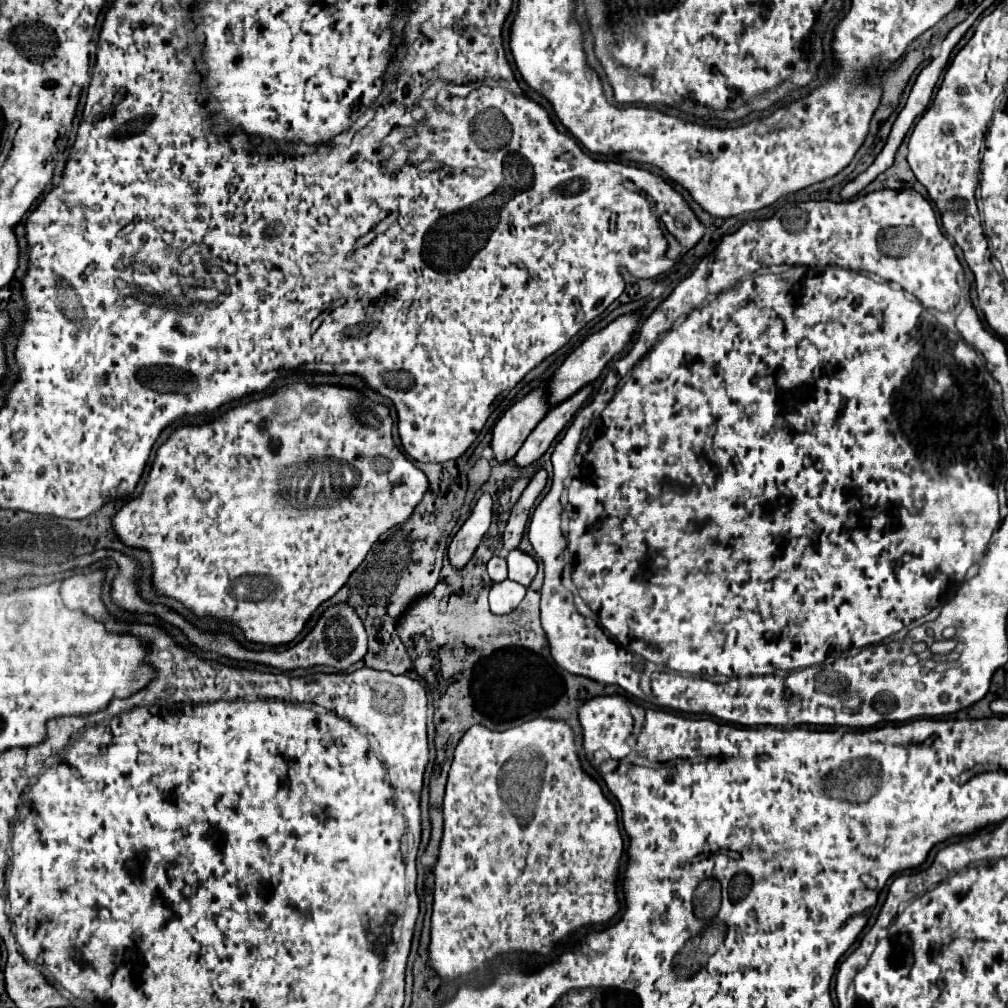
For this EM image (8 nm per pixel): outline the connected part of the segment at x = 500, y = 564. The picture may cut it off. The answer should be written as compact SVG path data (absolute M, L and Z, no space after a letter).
M492 556L488 562L488 574L494 582L500 582L506 578L506 560L500 556Z

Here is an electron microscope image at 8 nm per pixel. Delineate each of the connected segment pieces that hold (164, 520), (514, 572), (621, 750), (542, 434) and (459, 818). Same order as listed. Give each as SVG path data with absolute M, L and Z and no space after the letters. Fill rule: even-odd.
M286 384L278 388L270 398L262 398L258 402L250 402L246 406L236 406L212 424L204 426L184 426L178 428L156 452L150 476L146 486L138 498L132 498L122 510L112 518L114 530L120 540L128 546L144 548L152 554L154 568L154 590L164 596L172 596L180 600L184 606L194 610L198 616L214 616L228 618L238 624L246 638L260 644L288 644L292 638L300 634L306 620L312 612L328 598L332 598L348 580L348 576L360 566L366 558L370 546L390 530L392 526L406 522L416 504L422 500L422 494L428 490L426 475L410 464L406 456L396 448L392 440L392 418L390 410L384 404L374 404L366 400L356 390L346 390L338 386L308 386L308 384ZM300 464L316 464L316 472L324 472L324 480L298 480L296 482L296 466Z
M512 550L506 560L508 560L508 578L528 588L538 572L536 560L522 550Z
M598 696L588 700L580 710L578 710L578 718L582 724L582 738L584 738L584 750L586 756L592 758L592 754L600 748L606 748L612 758L616 760L624 760L626 754L630 752L628 746L628 738L632 736L632 728L634 728L634 718L630 714L630 702L624 696Z
M586 384L576 394L572 394L568 400L564 400L562 404L550 408L548 414L530 432L530 436L518 450L518 456L514 458L514 462L518 466L528 466L528 464L536 462L548 450L548 446L552 444L556 434L566 426L566 422L582 408L582 404L588 400L590 392L592 392L592 384Z
M544 718L528 720L506 732L494 732L484 728L482 724L472 726L462 736L462 740L458 742L454 750L454 760L448 772L442 812L444 812L444 836L440 840L438 862L434 866L434 904L432 904L432 918L430 918L428 966L444 982L464 974L472 974L478 968L484 968L496 956L504 956L504 954L530 952L539 956L542 954L542 957L552 956L558 953L561 944L565 944L566 938L569 942L572 932L592 924L606 924L618 914L620 900L616 894L616 882L618 882L620 858L624 854L618 814L614 804L604 796L600 784L590 774L584 772L580 764L580 756L576 752L576 734L564 720L544 720Z

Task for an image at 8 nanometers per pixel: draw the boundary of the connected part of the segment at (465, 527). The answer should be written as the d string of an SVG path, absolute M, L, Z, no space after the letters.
M482 492L476 500L476 506L468 520L462 524L462 528L456 532L448 546L448 558L454 568L462 568L478 548L482 536L490 528L492 518L492 498L488 492Z

